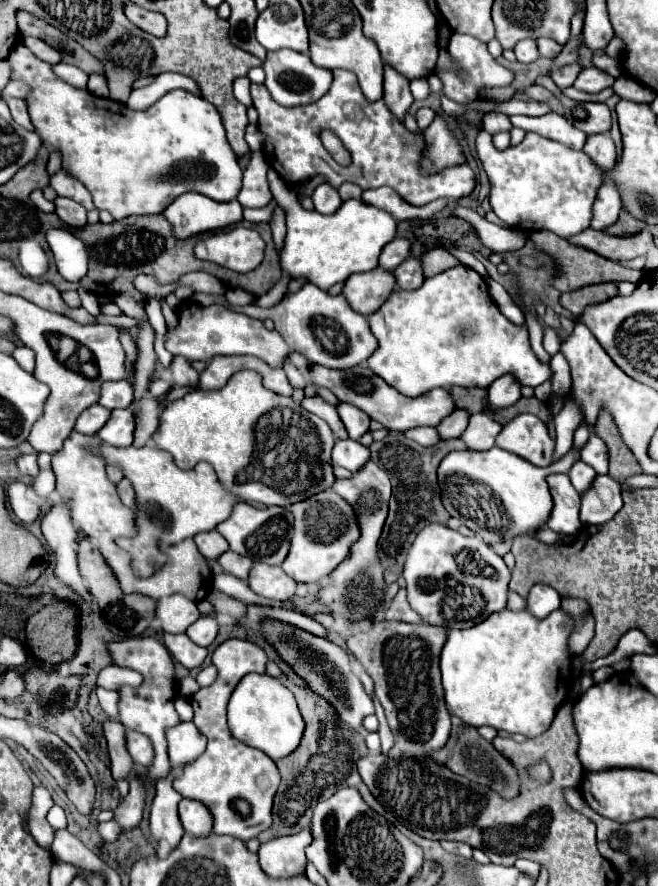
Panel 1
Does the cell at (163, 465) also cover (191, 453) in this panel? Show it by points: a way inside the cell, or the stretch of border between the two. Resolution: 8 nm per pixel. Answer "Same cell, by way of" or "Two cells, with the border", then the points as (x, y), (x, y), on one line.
Two cells, with the border (151, 443), (159, 449), (170, 453), (175, 465), (179, 469), (191, 470), (200, 462), (210, 463), (217, 472), (218, 480), (243, 501)

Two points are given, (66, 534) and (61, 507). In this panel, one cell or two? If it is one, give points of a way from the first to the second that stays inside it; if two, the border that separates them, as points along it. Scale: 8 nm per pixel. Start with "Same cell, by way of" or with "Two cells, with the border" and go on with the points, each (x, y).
Same cell, by way of (61, 521)

